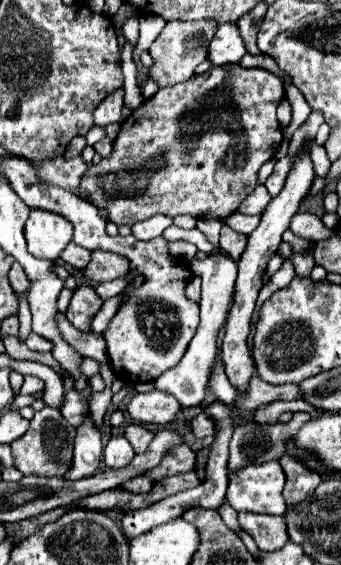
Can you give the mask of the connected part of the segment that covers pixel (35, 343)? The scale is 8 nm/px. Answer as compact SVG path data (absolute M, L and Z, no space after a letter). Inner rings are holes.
M35 332L29 334L29 338L27 338L25 344L27 344L27 348L31 348L31 350L35 350L35 352L47 352L47 350L51 350L51 346L53 346L53 344L49 344L43 336L39 338Z

